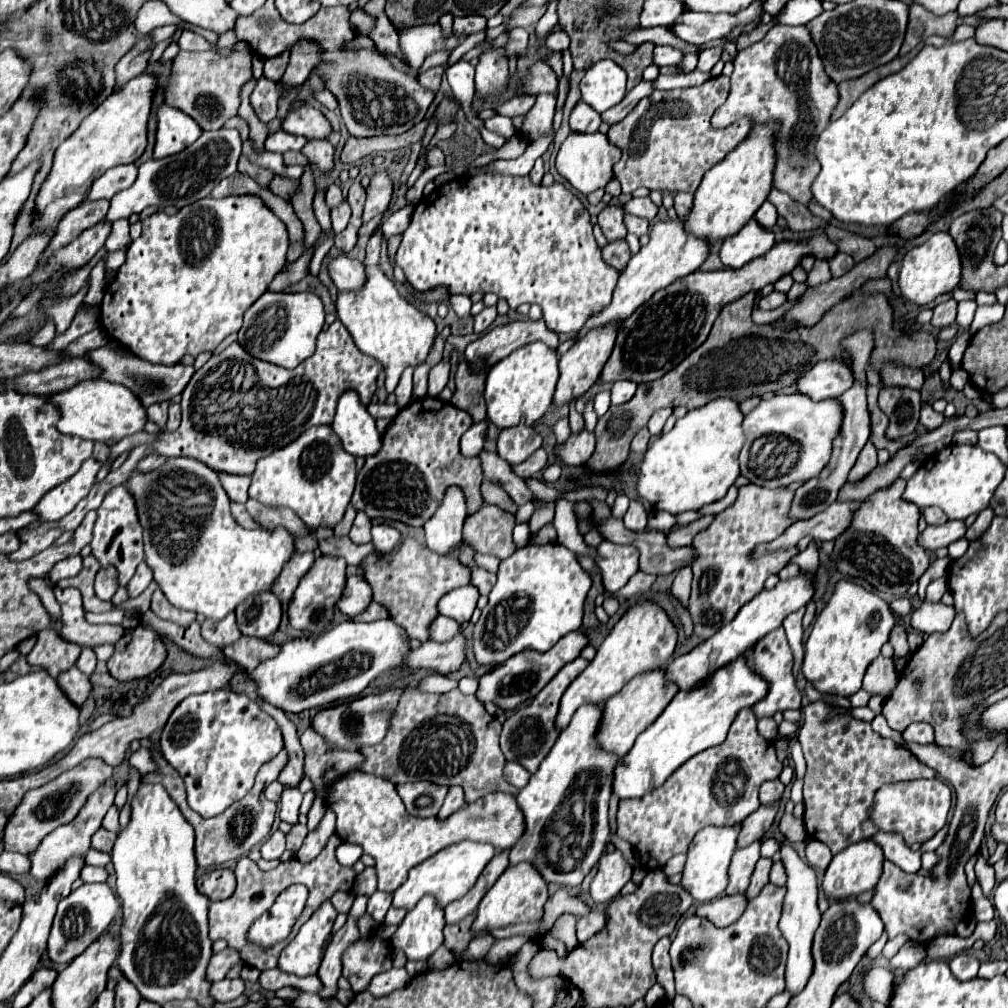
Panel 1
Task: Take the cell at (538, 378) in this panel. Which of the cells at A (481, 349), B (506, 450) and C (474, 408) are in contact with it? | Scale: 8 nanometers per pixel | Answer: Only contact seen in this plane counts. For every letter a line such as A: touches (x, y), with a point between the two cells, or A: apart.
A: touches (519, 348)
B: touches (518, 424)
C: touches (483, 396)

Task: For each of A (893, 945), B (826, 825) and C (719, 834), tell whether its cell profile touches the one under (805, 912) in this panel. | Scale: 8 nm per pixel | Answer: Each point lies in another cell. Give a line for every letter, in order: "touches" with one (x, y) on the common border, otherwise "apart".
A: apart
B: apart
C: apart

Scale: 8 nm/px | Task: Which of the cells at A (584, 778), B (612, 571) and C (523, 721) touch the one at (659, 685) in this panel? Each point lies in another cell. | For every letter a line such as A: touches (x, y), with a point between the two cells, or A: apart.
A: touches (597, 740)
B: apart
C: apart

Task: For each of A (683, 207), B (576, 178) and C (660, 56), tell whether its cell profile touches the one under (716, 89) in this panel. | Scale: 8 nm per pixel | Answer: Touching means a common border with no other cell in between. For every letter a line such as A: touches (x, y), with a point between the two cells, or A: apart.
A: touches (684, 191)
B: touches (620, 152)
C: apart

